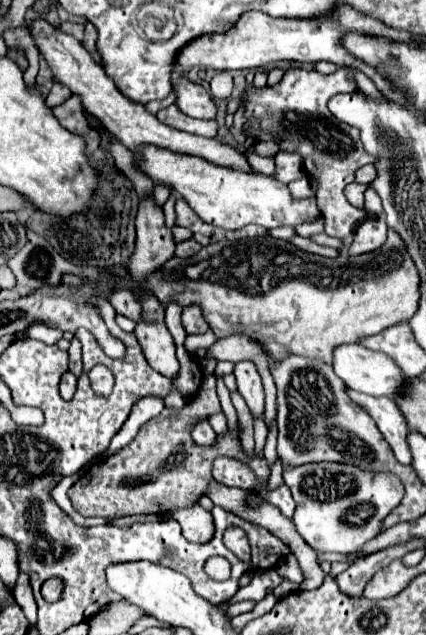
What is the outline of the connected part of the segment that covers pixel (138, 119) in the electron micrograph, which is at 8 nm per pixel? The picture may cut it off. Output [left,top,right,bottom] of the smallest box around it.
[33,18,253,172]

